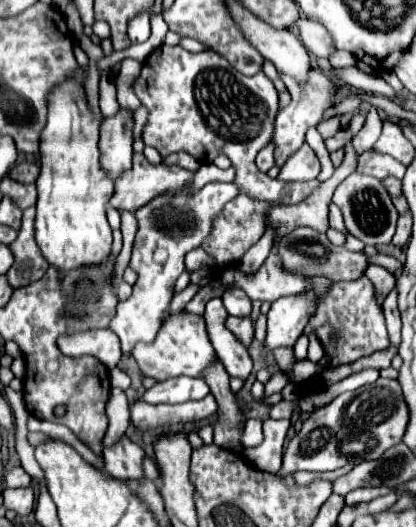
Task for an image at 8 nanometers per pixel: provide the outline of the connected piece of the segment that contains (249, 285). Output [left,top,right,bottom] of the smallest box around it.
[219,248,311,300]

